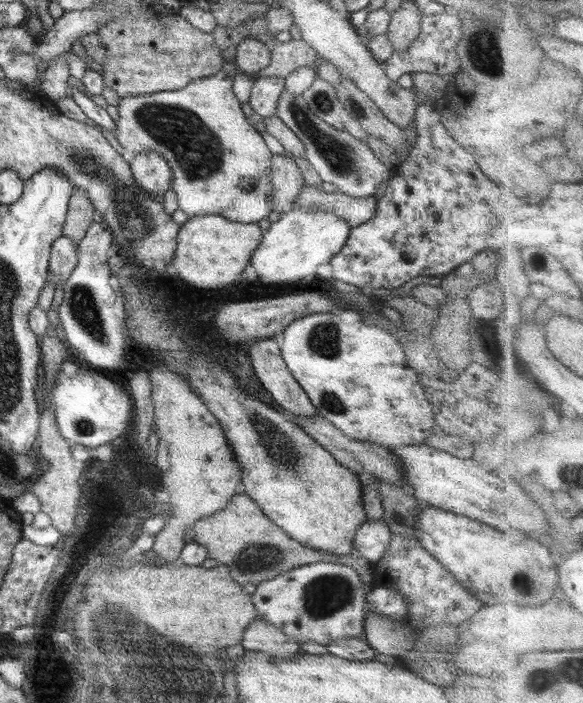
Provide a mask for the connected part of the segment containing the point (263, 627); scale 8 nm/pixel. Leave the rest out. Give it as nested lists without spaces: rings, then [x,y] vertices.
[[[260,614],[243,632],[241,645],[246,651],[263,652],[272,658],[280,659],[292,658],[302,652],[297,640],[266,622]]]

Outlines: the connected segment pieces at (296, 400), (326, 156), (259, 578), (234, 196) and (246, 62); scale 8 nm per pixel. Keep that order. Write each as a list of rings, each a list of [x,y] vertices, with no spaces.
[[[262,338],[249,342],[248,354],[250,354],[252,368],[254,368],[254,374],[258,378],[258,382],[262,384],[262,388],[270,394],[270,398],[274,402],[278,403],[284,410],[290,411],[293,415],[302,418],[320,416],[318,415],[318,410],[312,405],[312,402],[309,400],[306,392],[301,388],[301,385],[294,379],[285,360],[282,358],[279,339]]]
[[[282,91],[277,102],[275,115],[294,131],[294,134],[304,143],[305,158],[313,166],[323,182],[330,182],[342,194],[354,198],[372,197],[382,183],[388,182],[392,169],[388,168],[374,155],[367,144],[354,138],[346,131],[336,130],[318,118],[307,105],[301,94]]]
[[[246,492],[232,496],[222,510],[196,520],[187,530],[194,532],[194,542],[205,546],[210,558],[229,567],[232,578],[240,584],[250,582],[257,585],[287,570],[312,562],[349,565],[353,560],[350,555],[333,555],[296,542],[266,517]]]
[[[222,70],[208,78],[193,80],[175,91],[121,98],[112,136],[124,149],[131,150],[136,155],[154,151],[164,157],[172,171],[171,189],[176,192],[178,208],[187,215],[218,215],[240,224],[257,223],[268,217],[273,210],[273,188],[270,183],[273,154],[264,143],[261,132],[248,123],[241,102],[232,91],[232,83],[233,78]]]
[[[247,37],[237,45],[235,59],[240,72],[257,73],[270,64],[271,46]]]

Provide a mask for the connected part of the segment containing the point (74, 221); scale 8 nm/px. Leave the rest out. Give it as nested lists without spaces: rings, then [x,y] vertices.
[[[75,187],[69,200],[67,217],[63,224],[63,235],[71,238],[76,244],[84,238],[92,223],[100,222],[103,218],[97,214],[94,203],[80,187]]]

